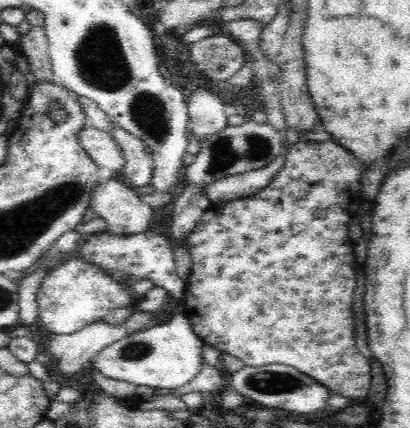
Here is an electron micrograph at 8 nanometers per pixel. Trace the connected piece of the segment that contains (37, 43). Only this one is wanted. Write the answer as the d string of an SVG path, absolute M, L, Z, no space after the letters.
M33 26L20 34L20 48L31 66L37 81L52 81L52 59L50 58L47 32L43 26Z

